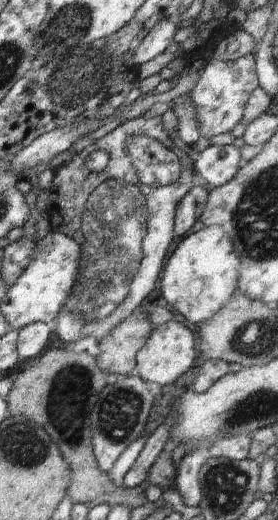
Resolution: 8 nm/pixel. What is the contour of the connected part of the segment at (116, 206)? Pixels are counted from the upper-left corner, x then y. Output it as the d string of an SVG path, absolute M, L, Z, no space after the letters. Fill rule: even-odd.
M141 116L124 122L88 145L74 155L71 163L54 173L49 189L49 207L45 213L50 221L50 232L70 236L81 248L77 281L54 325L63 342L92 336L100 343L155 289L166 251L176 235L174 223L178 203L193 187L192 180L196 174L193 163L194 155L176 147L168 137L161 117L145 119ZM134 132L148 133L178 157L182 174L175 183L158 188L140 183L126 153L126 141ZM99 149L108 153L110 162L104 171L94 173L86 167L84 160L87 154Z

